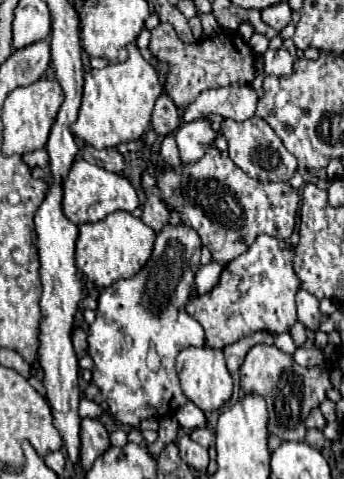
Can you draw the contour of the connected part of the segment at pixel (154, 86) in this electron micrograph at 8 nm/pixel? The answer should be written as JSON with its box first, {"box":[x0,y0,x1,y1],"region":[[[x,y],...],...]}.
{"box":[71,43,163,149],"region":[[[131,43],[129,57],[123,63],[107,65],[103,69],[85,71],[85,91],[79,107],[77,121],[71,125],[71,133],[95,149],[117,147],[121,143],[139,139],[151,123],[153,105],[163,93],[159,75],[151,63],[147,63],[139,49]]]}

